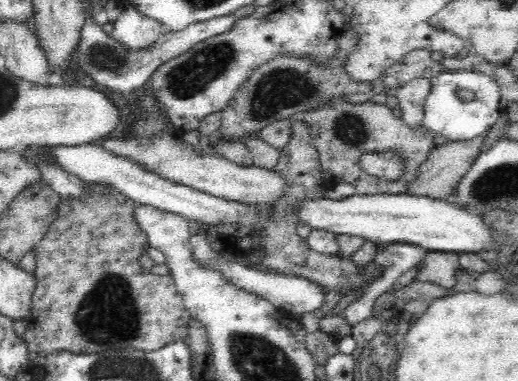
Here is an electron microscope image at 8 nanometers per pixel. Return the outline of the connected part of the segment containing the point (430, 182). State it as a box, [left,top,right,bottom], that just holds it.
[408,130,489,201]

